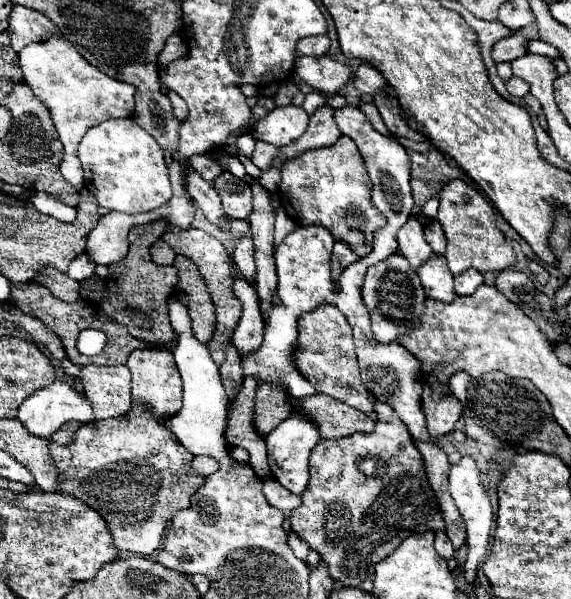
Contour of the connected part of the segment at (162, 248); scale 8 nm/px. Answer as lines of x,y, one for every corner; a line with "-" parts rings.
162,238
156,240
156,242
152,244
150,254
152,254
152,260
154,260
156,264
162,264
162,266
170,266
170,264
174,262
174,258
176,258
174,250
170,248
170,244
164,242

